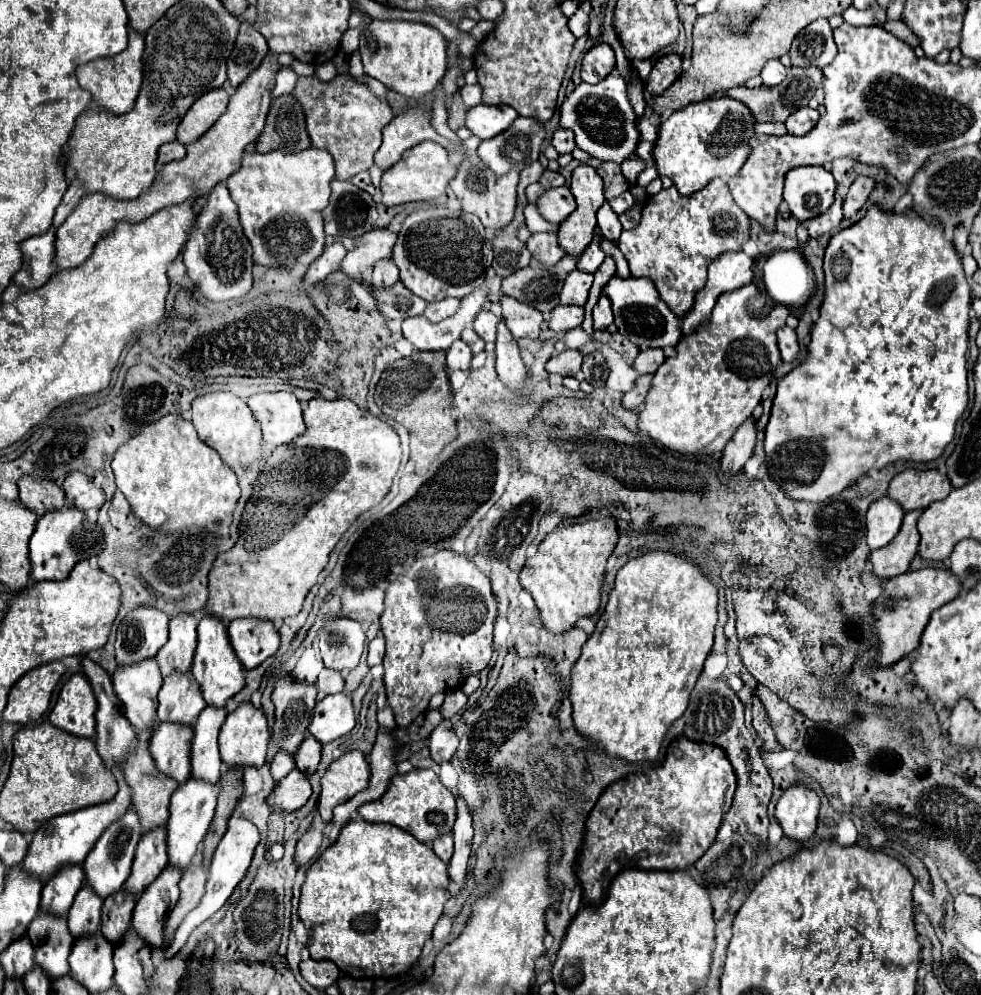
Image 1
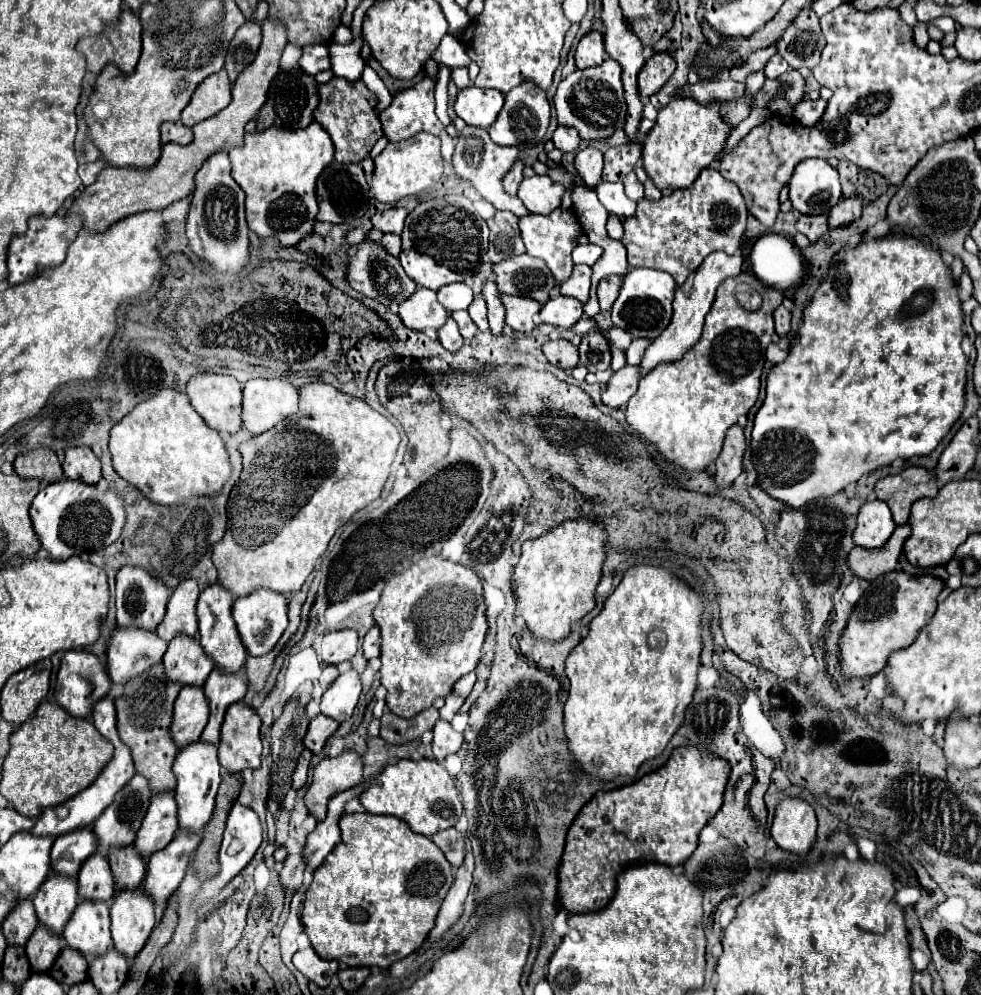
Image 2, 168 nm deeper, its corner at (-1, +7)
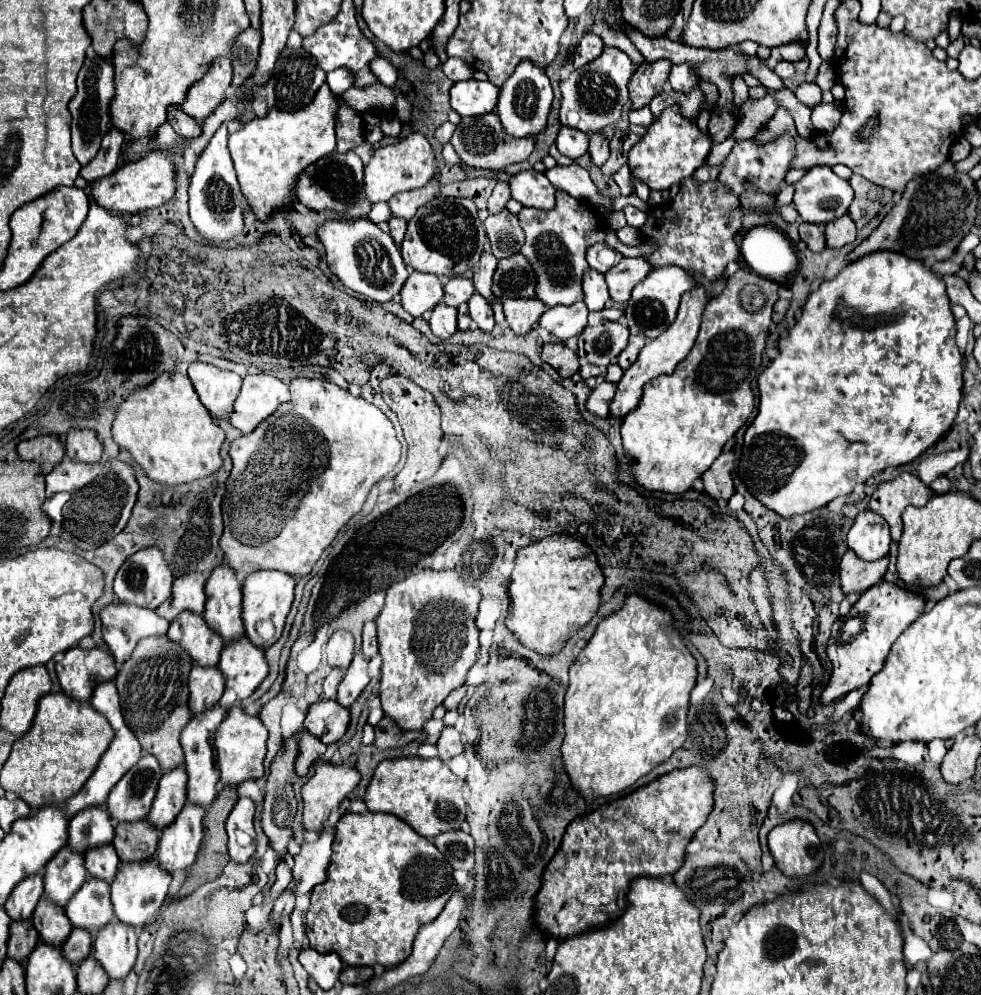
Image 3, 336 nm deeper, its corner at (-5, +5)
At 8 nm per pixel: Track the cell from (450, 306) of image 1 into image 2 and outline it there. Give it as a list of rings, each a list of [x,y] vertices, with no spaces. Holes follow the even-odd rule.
[[[456,282],[456,284],[448,284],[444,288],[438,290],[438,302],[448,308],[450,312],[456,312],[456,310],[468,310],[468,306],[472,304],[472,290],[462,284],[462,282]]]

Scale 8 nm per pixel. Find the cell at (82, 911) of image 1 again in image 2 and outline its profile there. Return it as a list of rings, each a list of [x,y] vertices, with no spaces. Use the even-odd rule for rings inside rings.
[[[92,854],[78,872],[78,896],[80,900],[112,900],[114,884],[112,872],[104,856]]]

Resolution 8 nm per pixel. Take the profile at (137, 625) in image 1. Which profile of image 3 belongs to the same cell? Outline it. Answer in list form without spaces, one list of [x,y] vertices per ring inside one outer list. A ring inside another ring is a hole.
[[[150,546],[150,548],[138,550],[120,566],[120,570],[114,578],[114,592],[116,592],[120,602],[132,602],[136,606],[146,606],[146,608],[154,610],[170,596],[172,582],[174,582],[172,570],[168,568],[160,548]]]

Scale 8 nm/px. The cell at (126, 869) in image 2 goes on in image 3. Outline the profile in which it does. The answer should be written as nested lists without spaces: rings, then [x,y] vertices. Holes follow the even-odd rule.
[[[144,818],[144,822],[122,822],[114,828],[114,848],[120,860],[146,860],[158,848],[160,832]]]

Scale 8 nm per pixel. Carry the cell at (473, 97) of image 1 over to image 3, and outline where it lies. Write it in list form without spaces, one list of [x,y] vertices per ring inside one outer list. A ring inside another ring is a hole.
[[[446,58],[444,64],[440,64],[440,70],[442,70],[453,82],[472,78],[472,74],[474,74],[472,66],[468,66],[468,64],[462,62],[460,58]]]

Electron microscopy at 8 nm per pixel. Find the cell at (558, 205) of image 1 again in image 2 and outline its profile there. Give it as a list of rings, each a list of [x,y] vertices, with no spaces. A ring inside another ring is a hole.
[[[534,176],[522,180],[518,198],[532,214],[550,214],[560,208],[564,192],[564,184],[554,182],[550,176]]]

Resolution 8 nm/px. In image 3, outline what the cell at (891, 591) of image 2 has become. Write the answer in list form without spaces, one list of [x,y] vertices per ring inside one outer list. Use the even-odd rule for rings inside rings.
[[[882,580],[882,582],[874,584],[872,588],[868,588],[866,592],[862,592],[860,600],[848,612],[848,618],[860,618],[864,622],[860,634],[854,636],[846,644],[830,644],[836,640],[844,618],[840,620],[840,624],[832,626],[832,634],[826,644],[826,654],[828,654],[828,660],[832,662],[832,674],[830,674],[830,680],[824,686],[822,694],[818,696],[818,702],[830,704],[848,692],[866,686],[870,682],[870,678],[882,670],[884,660],[888,658],[888,652],[890,652],[894,640],[904,632],[904,628],[908,628],[918,616],[922,616],[924,604],[926,602],[922,596],[902,590],[896,584],[886,582],[886,580]]]

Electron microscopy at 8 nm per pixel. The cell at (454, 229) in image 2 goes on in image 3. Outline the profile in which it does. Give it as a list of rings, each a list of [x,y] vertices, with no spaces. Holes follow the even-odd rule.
[[[438,196],[422,206],[408,222],[406,236],[400,244],[404,264],[418,272],[430,272],[436,276],[462,276],[464,272],[474,270],[484,252],[486,240],[486,232],[476,212],[476,204],[468,198]]]

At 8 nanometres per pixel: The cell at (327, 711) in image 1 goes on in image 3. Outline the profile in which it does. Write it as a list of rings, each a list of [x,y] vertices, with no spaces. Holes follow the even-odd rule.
[[[354,654],[354,660],[346,670],[344,680],[338,686],[336,702],[340,702],[342,706],[348,708],[360,696],[360,692],[366,688],[368,682],[370,682],[370,678],[368,678],[368,658],[364,658],[362,654]]]

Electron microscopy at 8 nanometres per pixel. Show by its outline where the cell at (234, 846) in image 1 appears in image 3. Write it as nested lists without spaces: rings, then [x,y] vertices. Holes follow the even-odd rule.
[[[238,798],[234,810],[226,820],[228,832],[228,852],[236,862],[248,862],[256,850],[256,832],[254,832],[254,802],[250,798]]]

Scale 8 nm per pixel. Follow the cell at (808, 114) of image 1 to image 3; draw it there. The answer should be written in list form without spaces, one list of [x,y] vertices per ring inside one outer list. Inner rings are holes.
[[[822,102],[812,108],[812,122],[820,134],[832,134],[832,130],[836,130],[836,126],[840,124],[840,114],[842,106],[838,102],[832,104]]]

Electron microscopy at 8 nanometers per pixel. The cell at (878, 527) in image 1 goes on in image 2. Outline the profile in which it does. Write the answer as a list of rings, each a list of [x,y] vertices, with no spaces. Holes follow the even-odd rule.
[[[876,500],[866,502],[858,514],[858,526],[854,530],[854,544],[862,548],[880,548],[892,536],[896,524],[888,504]]]

